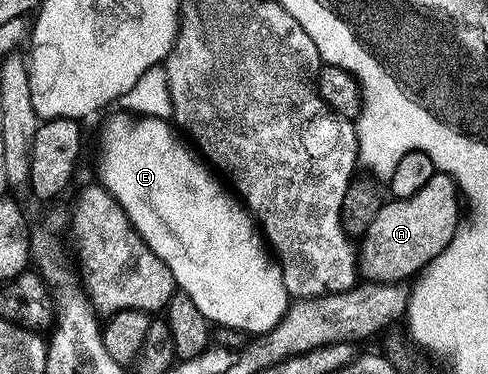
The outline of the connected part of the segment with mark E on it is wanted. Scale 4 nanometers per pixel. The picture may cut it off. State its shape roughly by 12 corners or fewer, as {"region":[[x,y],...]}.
{"region":[[112,114],[102,188],[215,326],[292,298],[233,192],[169,120]]}

